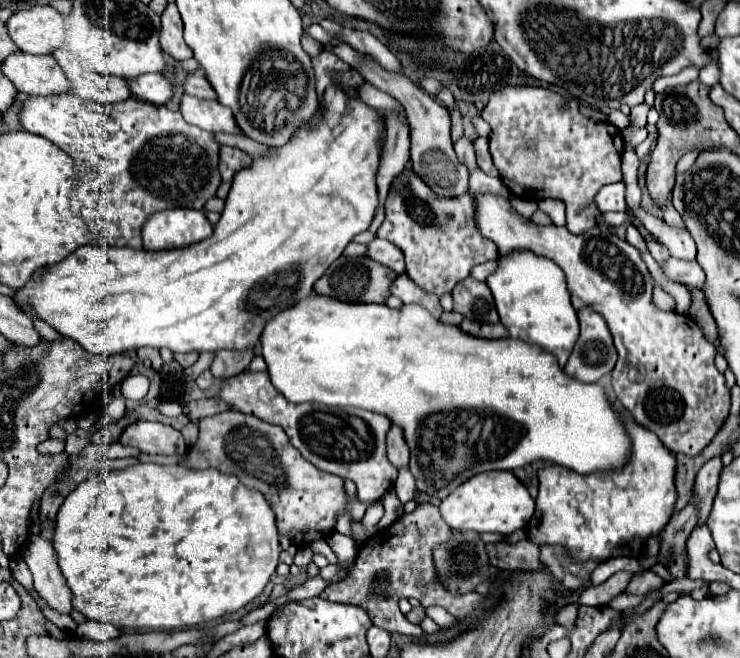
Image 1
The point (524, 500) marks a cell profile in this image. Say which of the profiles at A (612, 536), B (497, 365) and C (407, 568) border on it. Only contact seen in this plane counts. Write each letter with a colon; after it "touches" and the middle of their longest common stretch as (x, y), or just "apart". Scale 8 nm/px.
A: touches (532, 516)
B: touches (473, 476)
C: touches (442, 516)

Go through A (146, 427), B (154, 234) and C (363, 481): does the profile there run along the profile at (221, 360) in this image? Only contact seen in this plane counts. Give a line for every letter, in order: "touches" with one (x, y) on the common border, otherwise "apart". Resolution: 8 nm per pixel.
A: apart
B: apart
C: touches (236, 374)

